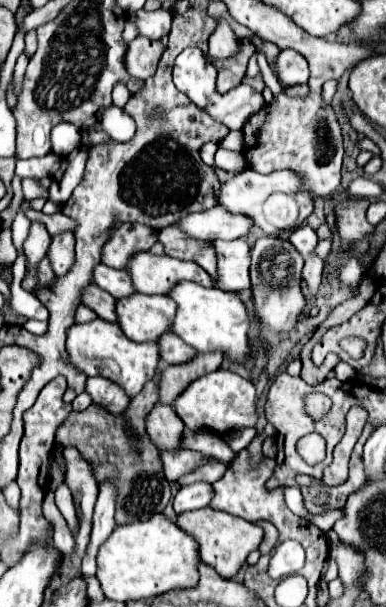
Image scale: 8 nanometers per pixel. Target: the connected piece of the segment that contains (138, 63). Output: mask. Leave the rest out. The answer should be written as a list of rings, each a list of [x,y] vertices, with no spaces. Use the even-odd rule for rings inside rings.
[[[138,35],[128,45],[128,53],[126,53],[126,69],[128,69],[128,73],[138,77],[138,79],[152,77],[164,49],[166,47],[162,45],[162,41],[150,41],[150,39]]]

